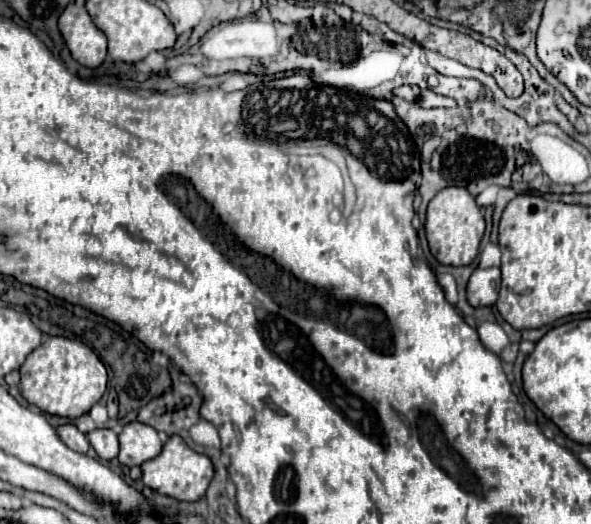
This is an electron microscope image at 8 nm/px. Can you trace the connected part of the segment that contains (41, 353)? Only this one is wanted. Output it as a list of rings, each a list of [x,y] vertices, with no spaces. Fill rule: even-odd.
[[[43,335],[40,347],[36,347],[20,367],[22,395],[28,403],[50,415],[76,419],[92,409],[106,391],[108,373],[96,353],[78,339]]]

